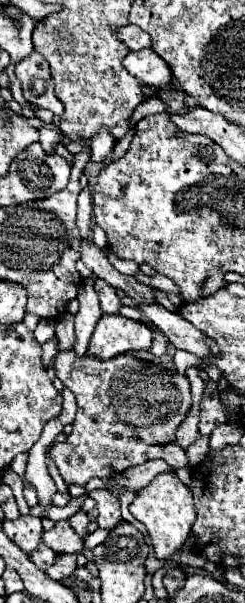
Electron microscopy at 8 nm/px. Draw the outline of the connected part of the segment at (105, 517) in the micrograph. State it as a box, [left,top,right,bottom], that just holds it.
[89,491,121,529]

